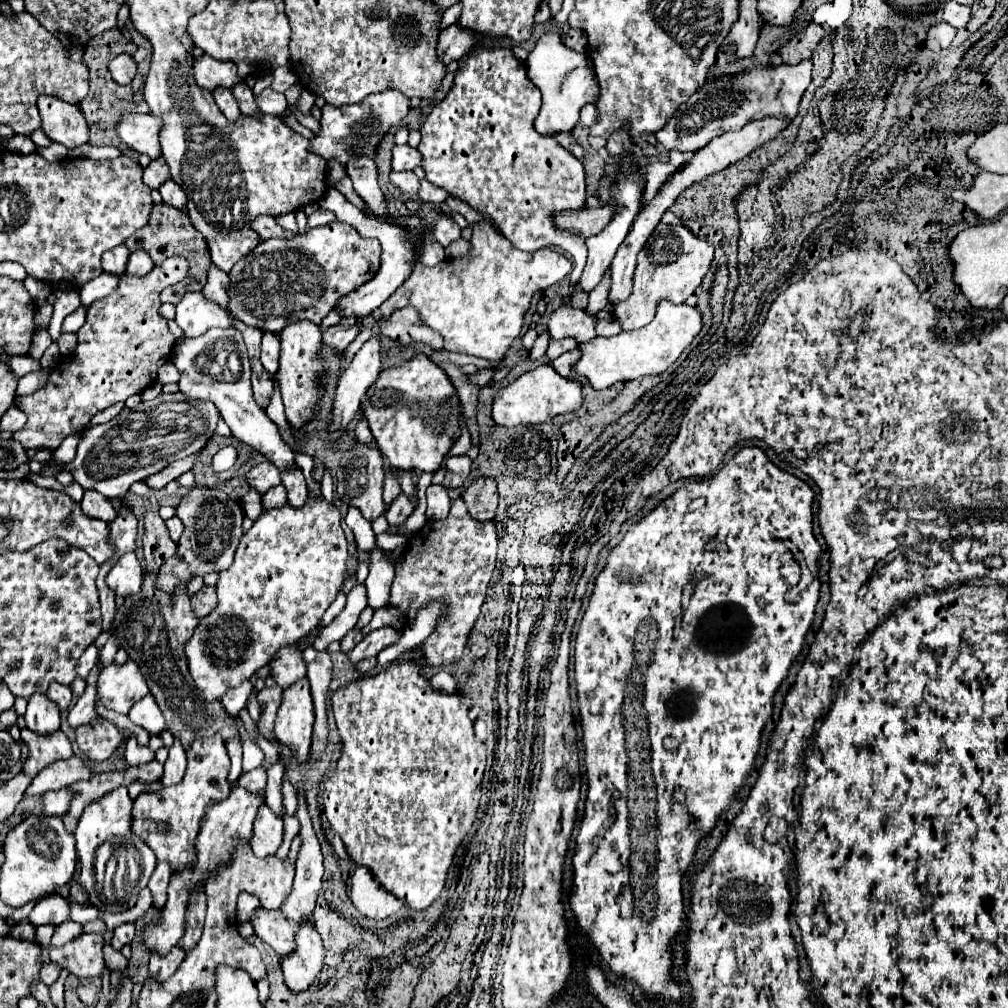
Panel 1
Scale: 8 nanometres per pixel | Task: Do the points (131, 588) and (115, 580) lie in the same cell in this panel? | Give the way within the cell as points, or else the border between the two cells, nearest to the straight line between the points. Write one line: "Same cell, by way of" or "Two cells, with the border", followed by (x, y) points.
Same cell, by way of (122, 578)

